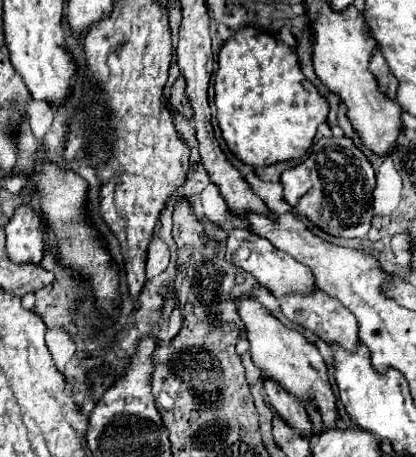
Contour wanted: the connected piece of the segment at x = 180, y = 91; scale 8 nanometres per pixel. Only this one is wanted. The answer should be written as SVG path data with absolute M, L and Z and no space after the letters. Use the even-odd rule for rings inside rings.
M179 76L179 78L173 82L169 104L171 104L171 108L173 108L175 112L183 114L185 118L191 118L191 116L193 116L189 98L187 98L187 94L185 94L185 78L183 78L183 76Z

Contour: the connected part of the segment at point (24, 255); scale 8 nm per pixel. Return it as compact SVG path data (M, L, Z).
M21 204L15 208L13 218L5 226L7 252L15 262L39 264L43 258L43 228L39 228L39 214Z

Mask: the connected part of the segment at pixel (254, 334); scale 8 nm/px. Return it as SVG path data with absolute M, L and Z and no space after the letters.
M251 296L239 298L237 312L245 324L247 338L251 344L249 352L253 356L255 366L265 368L267 376L271 376L287 392L293 392L301 402L305 402L307 396L311 396L319 404L319 412L323 412L325 428L333 428L339 414L337 414L337 406L335 406L335 396L331 392L327 366L325 366L319 350L315 348L315 344L307 342L301 332L283 326L279 318L275 318L261 302L255 302Z

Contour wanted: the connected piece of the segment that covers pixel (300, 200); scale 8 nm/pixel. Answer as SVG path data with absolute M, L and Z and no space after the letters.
M319 138L309 158L281 174L283 200L331 236L363 238L371 228L375 172L351 138Z

